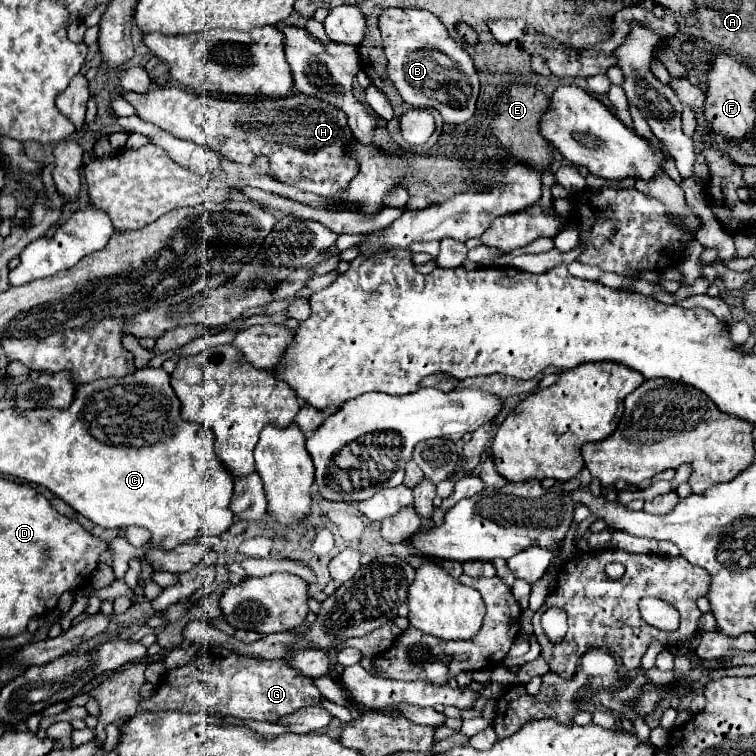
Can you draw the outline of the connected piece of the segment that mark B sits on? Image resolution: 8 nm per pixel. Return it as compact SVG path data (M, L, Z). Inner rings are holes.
M386 8L378 18L378 28L382 34L384 56L388 60L388 78L392 80L404 102L412 104L414 108L434 108L448 124L464 124L468 118L472 118L480 92L478 72L472 64L472 58L462 56L468 52L456 40L450 38L448 30L434 14L420 8Z

